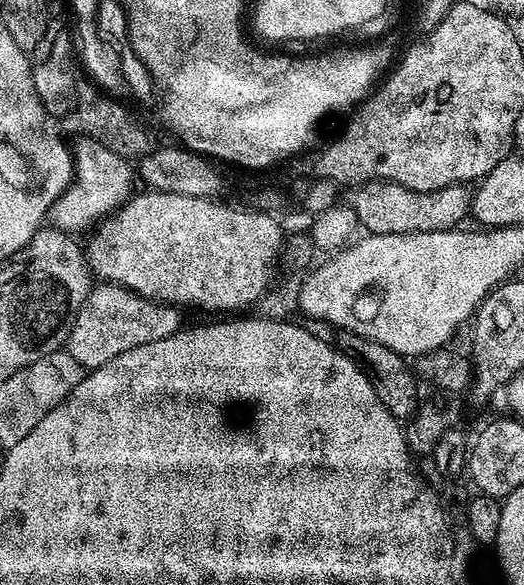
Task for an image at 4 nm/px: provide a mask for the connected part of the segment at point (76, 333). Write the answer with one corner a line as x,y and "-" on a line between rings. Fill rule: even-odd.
96,284
89,290
82,308
72,321
66,349
85,371
97,370
102,364
114,360
114,356
130,352
130,348
139,348
141,344
154,344
154,340
174,336
174,332
182,328
180,314
177,307
144,298
124,286

